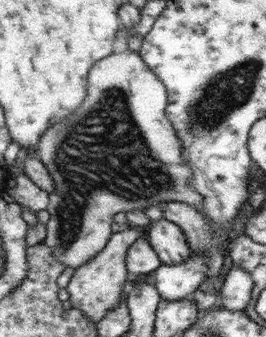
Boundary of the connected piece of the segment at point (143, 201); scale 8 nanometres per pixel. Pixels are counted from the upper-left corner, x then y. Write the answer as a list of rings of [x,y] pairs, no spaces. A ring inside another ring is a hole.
[[[125,50],[125,52],[119,52],[119,54],[111,54],[102,60],[99,60],[90,70],[89,78],[87,78],[87,96],[85,96],[85,102],[79,106],[79,110],[75,110],[75,118],[73,120],[71,116],[61,122],[61,124],[51,125],[41,136],[40,141],[37,143],[35,155],[40,161],[48,168],[47,172],[51,176],[51,181],[55,183],[55,190],[49,194],[49,206],[48,212],[50,213],[49,220],[46,224],[46,234],[43,243],[49,248],[53,249],[53,252],[58,256],[56,258],[61,261],[65,266],[77,268],[83,265],[84,262],[90,261],[97,253],[100,253],[104,249],[104,246],[109,242],[113,230],[111,224],[114,223],[113,216],[117,212],[129,212],[133,209],[146,210],[149,206],[155,206],[164,202],[184,202],[198,208],[202,205],[201,195],[189,185],[191,178],[193,178],[193,172],[191,172],[190,166],[186,164],[184,158],[182,158],[182,146],[180,140],[177,138],[173,125],[169,123],[167,119],[166,108],[168,104],[168,94],[163,85],[163,82],[157,78],[155,74],[149,69],[149,66],[145,65],[145,62],[141,59],[138,52],[133,50]],[[145,142],[145,156],[137,156],[137,144]]]

